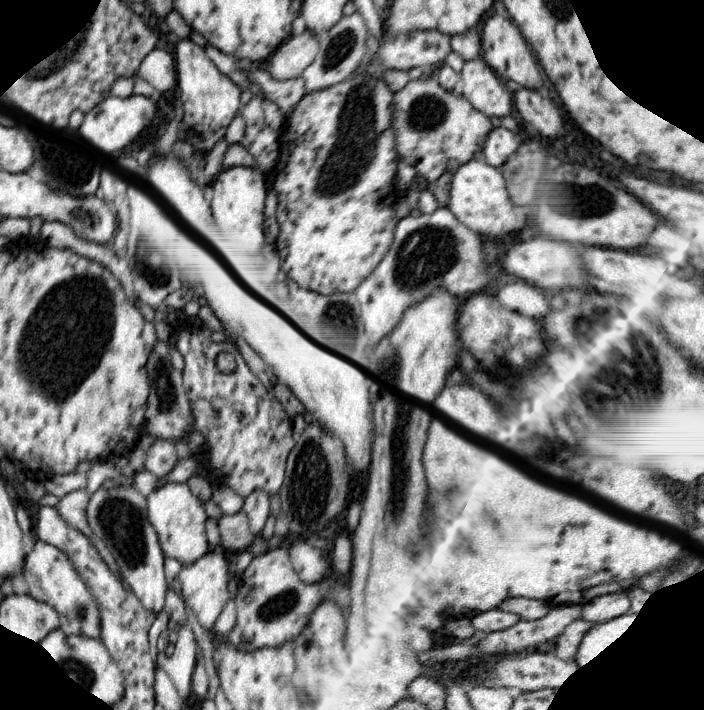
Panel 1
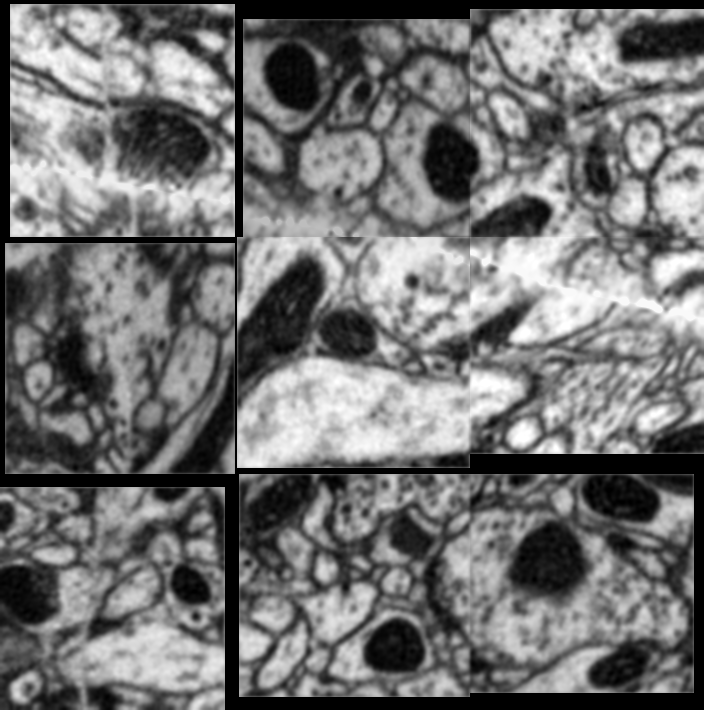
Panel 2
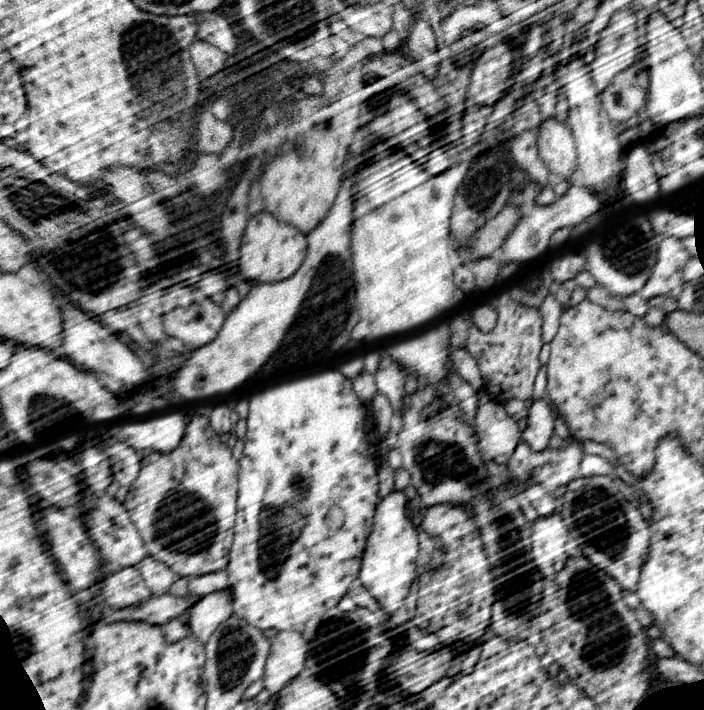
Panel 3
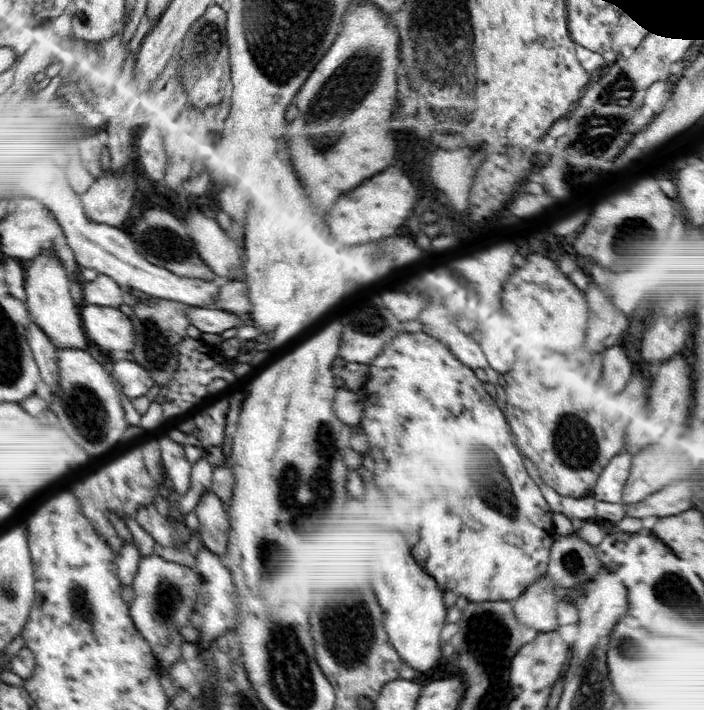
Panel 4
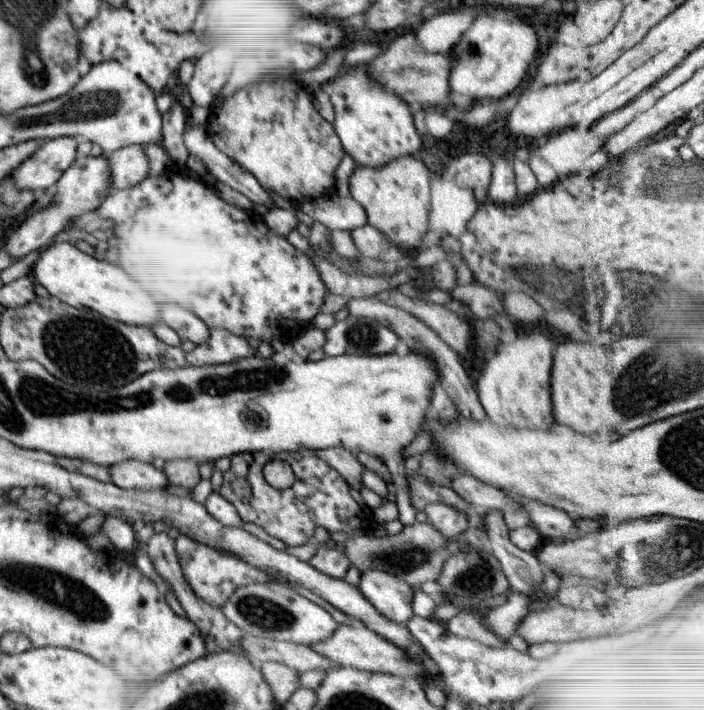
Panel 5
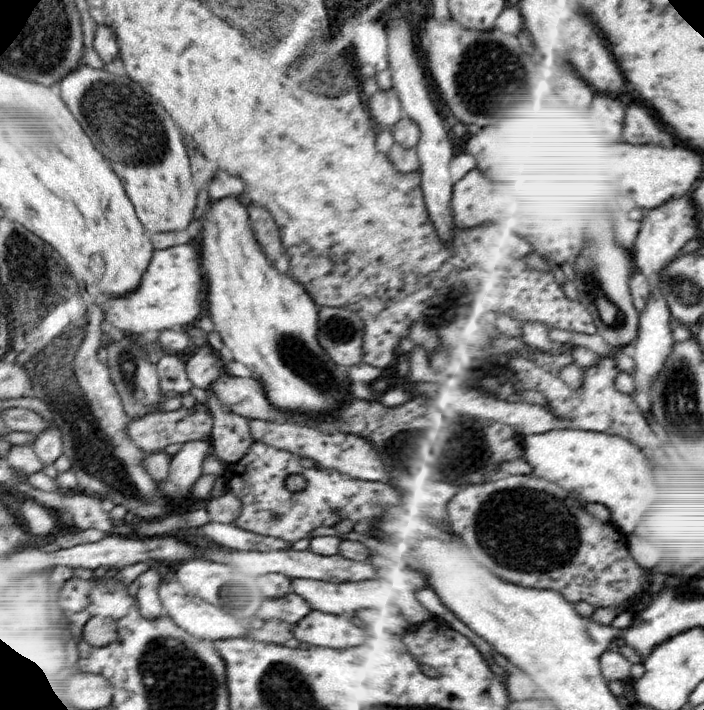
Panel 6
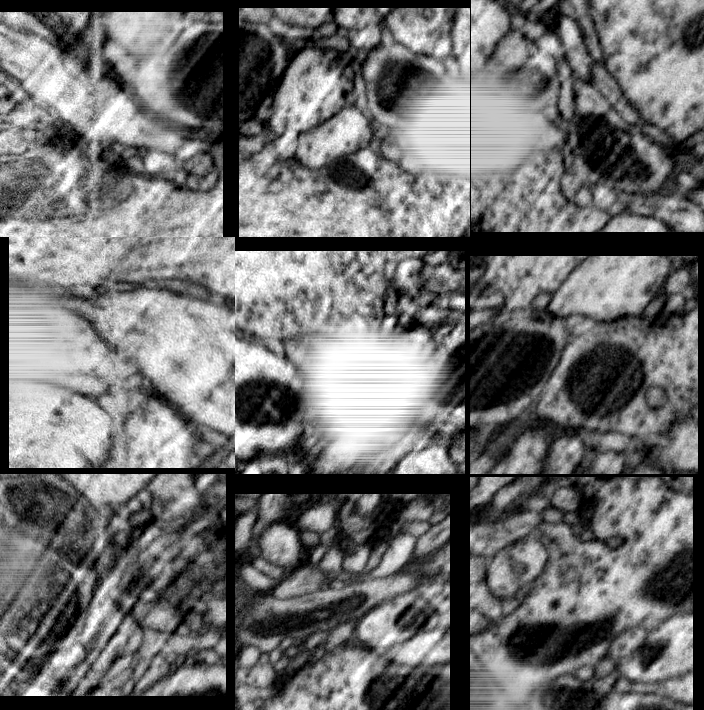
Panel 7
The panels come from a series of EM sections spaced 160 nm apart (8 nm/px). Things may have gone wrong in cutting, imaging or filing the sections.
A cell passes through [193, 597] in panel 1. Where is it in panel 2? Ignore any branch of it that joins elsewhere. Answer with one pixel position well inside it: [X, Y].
[274, 614]

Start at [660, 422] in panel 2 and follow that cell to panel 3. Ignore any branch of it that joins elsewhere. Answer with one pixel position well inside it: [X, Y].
[549, 535]

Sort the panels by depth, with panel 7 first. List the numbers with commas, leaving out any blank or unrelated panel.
7, 6, 5, 4, 3, 2, 1

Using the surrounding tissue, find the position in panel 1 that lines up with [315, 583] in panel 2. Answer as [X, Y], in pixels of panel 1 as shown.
[223, 539]

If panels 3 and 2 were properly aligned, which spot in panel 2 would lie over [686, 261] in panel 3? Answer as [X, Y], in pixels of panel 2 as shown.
[438, 692]

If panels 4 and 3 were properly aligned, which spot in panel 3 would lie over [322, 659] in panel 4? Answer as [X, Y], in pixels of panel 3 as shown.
[483, 592]

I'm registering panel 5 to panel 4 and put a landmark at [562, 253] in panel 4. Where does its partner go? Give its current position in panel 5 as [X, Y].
[429, 126]

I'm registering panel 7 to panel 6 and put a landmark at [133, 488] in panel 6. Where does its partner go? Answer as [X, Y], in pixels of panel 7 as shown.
[264, 616]

